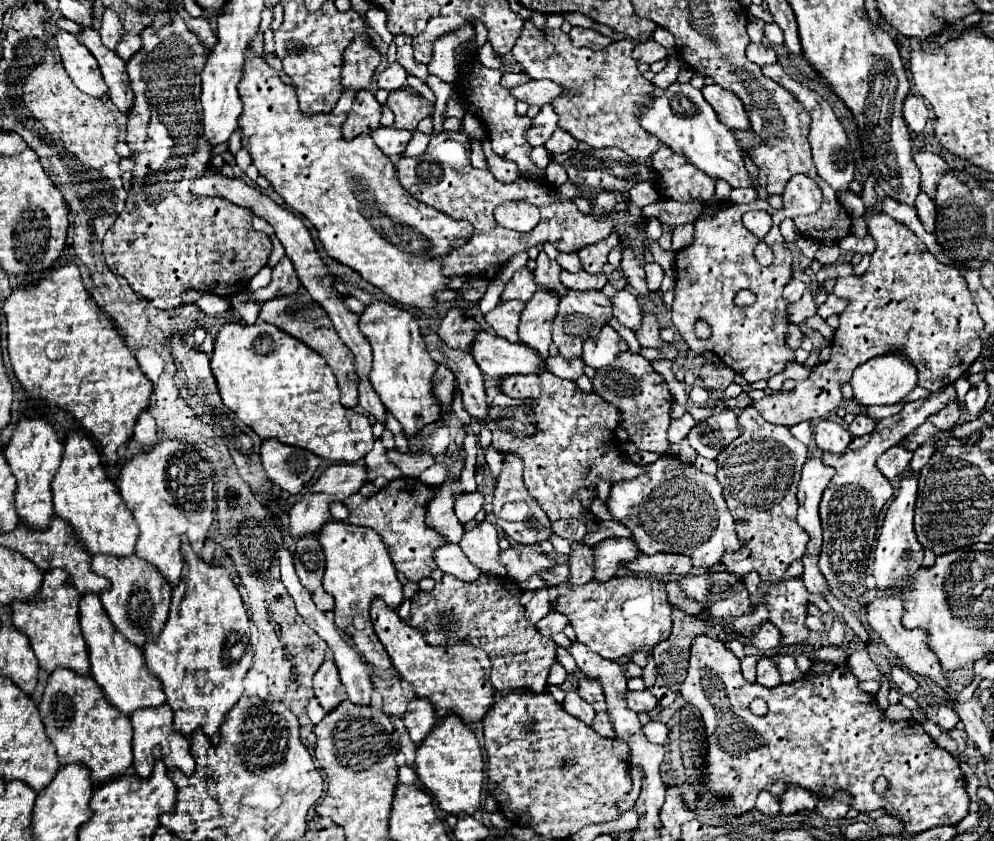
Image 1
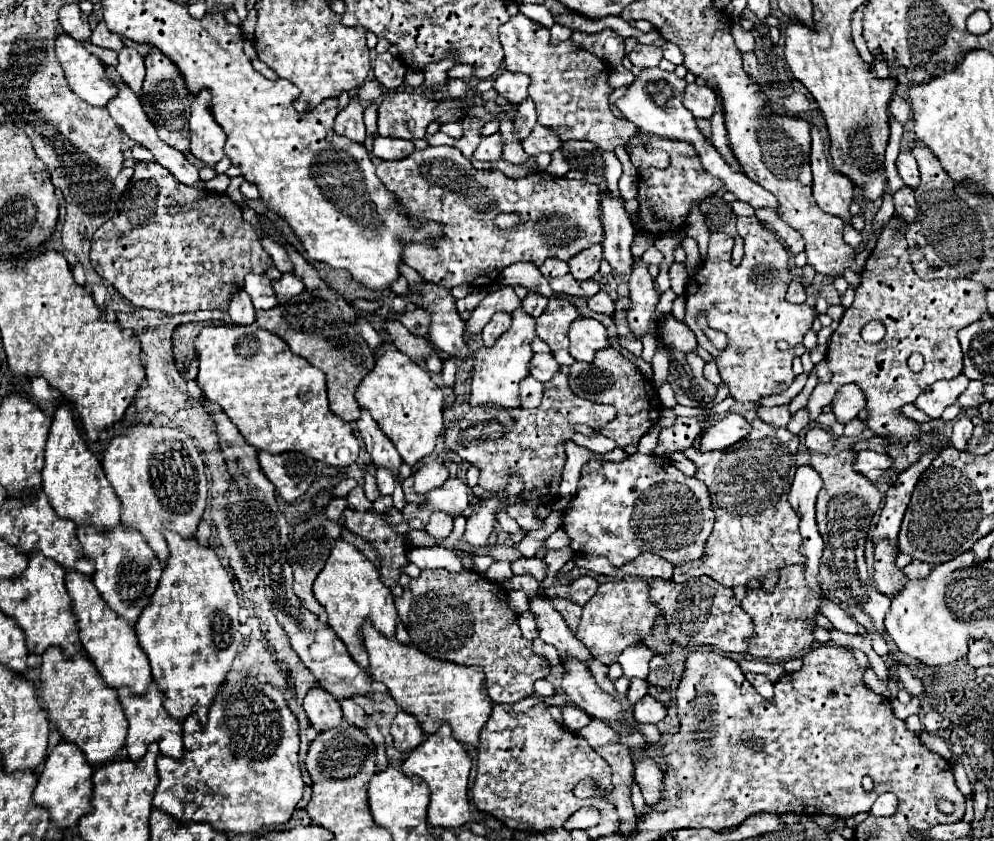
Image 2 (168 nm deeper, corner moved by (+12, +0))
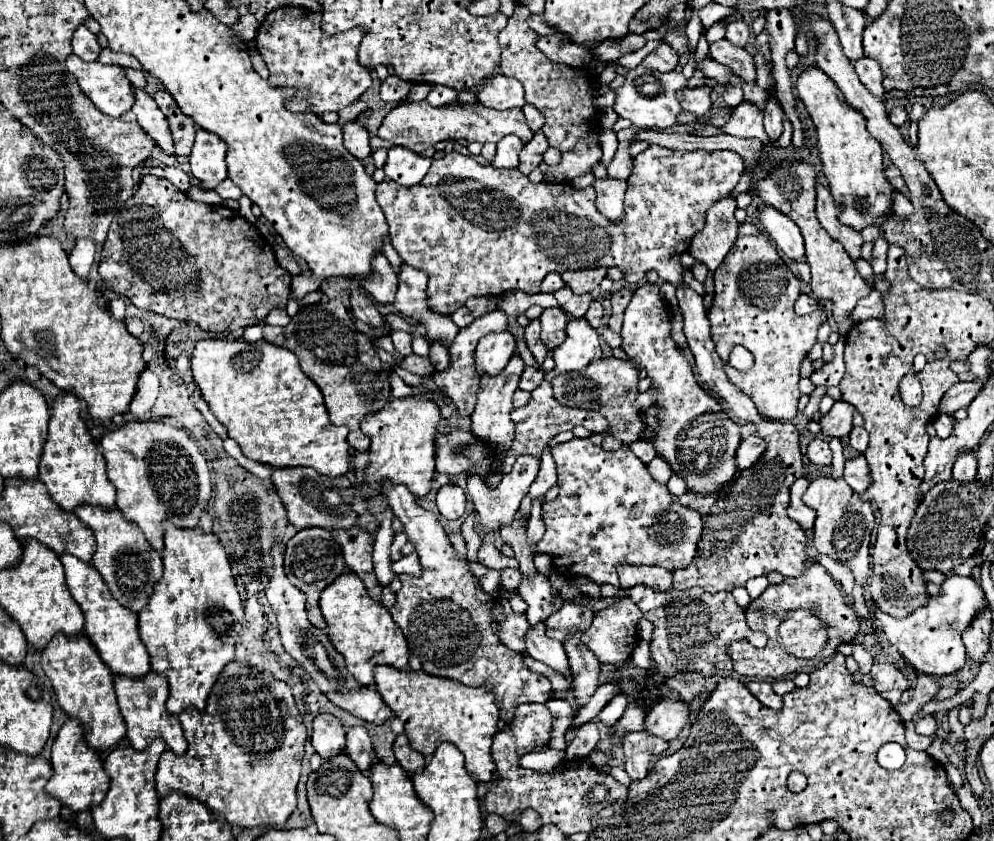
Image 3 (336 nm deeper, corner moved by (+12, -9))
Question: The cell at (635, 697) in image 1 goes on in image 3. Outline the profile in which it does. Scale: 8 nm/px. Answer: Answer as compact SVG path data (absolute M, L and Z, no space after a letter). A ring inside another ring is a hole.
M660 700L646 716L646 730L662 740L674 740L686 726L690 726L690 706L682 700Z

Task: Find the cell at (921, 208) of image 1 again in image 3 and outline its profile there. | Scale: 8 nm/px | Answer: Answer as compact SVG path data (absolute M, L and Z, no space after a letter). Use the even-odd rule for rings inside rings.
M896 192L894 194L894 204L892 204L892 212L896 214L896 216L900 216L900 218L908 218L912 212L914 212L914 208L912 208L912 204L910 204L910 200L904 196L904 194L900 194L900 192Z

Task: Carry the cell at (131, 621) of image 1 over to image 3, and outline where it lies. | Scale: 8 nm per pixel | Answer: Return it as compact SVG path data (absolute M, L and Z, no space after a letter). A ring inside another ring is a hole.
M82 504L78 508L76 508L76 516L84 524L88 524L96 536L96 552L92 556L94 568L100 572L100 576L108 584L112 596L122 606L126 606L134 612L140 612L150 598L150 590L162 576L162 556L150 546L146 536L140 532L138 524L126 520L118 512L118 508L100 510L98 506L88 506L88 504Z

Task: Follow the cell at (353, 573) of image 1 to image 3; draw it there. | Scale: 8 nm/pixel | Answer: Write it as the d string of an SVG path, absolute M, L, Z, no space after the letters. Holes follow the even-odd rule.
M344 572L322 592L320 610L324 620L328 622L330 642L344 656L348 670L360 684L370 686L374 682L374 668L378 664L389 664L398 670L408 670L410 654L402 630L392 620L390 612L368 596L362 580L354 572Z

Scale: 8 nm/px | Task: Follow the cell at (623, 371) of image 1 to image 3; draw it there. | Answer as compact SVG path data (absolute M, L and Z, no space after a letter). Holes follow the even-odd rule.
M600 358L590 362L582 372L566 372L566 374L558 374L550 384L554 388L554 398L558 402L562 402L564 406L570 408L586 408L586 410L596 410L600 412L606 420L608 420L608 434L624 440L624 444L632 444L636 440L640 440L640 434L644 432L646 424L640 418L640 412L634 410L634 400L638 396L636 384L638 384L638 374L640 374L640 366L634 364L634 360L620 360L620 358Z

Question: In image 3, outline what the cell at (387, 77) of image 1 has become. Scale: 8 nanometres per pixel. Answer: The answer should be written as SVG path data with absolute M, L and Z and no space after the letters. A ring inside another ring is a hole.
M358 100L358 102L354 102L354 104L350 104L350 106L346 106L338 116L338 124L340 126L344 126L344 124L348 124L348 122L354 122L354 120L358 120L358 116L362 114L366 110L366 102L362 102L362 100Z

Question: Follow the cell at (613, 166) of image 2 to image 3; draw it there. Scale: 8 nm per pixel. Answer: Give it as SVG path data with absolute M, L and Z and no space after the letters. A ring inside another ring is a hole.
M602 130L600 132L600 146L604 150L604 156L602 156L602 162L604 164L610 164L616 150L618 150L618 138L616 138L616 132L614 130Z

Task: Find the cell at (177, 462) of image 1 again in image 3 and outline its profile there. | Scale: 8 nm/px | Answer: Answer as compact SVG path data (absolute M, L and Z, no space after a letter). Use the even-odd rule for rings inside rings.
M126 422L118 430L110 430L102 436L100 440L102 454L108 464L108 480L116 486L116 506L124 514L126 520L136 522L142 532L146 534L148 542L156 552L162 552L162 520L170 520L172 524L180 528L196 528L202 510L206 508L210 494L212 494L212 484L210 484L210 472L206 458L202 456L200 448L196 442L180 428L168 426L164 422Z

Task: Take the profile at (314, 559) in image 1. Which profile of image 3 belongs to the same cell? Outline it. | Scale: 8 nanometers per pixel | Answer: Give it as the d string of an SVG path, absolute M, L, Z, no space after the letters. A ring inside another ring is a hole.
M304 528L294 538L290 538L286 542L284 572L290 578L290 582L300 592L304 592L304 596L306 596L306 612L308 612L310 624L314 624L316 628L324 630L326 628L326 620L324 620L324 616L320 612L318 598L320 598L320 594L322 594L322 590L326 586L330 586L340 574L346 572L346 564L344 564L344 556L342 556L340 544L332 536L332 532L324 530L324 528Z

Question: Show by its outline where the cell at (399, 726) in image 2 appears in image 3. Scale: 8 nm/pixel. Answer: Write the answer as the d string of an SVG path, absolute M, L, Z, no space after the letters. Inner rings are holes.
M400 734L400 736L396 738L396 742L394 742L394 754L396 754L398 764L400 764L408 774L420 772L420 770L426 766L426 758L424 758L422 754L418 754L416 750L410 748L406 734Z

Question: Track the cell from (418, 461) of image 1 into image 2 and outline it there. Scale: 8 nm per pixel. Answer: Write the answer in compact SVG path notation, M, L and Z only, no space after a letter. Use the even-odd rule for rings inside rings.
M432 461L422 465L418 471L414 471L414 479L418 479L418 495L426 495L428 491L442 487L448 479L448 471L445 465Z

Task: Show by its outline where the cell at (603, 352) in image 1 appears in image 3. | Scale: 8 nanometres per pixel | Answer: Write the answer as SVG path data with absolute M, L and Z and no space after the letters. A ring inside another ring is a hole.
M584 318L570 320L566 326L566 340L562 346L552 350L552 358L554 358L555 367L544 377L548 382L562 372L582 370L592 360L602 358L596 330Z

